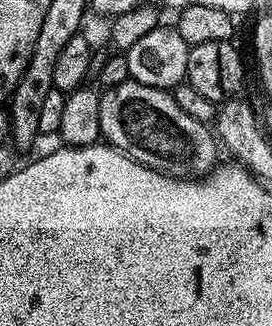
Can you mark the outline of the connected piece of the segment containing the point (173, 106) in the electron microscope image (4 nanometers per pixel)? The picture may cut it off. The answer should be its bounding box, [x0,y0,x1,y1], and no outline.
[99,78,217,178]

